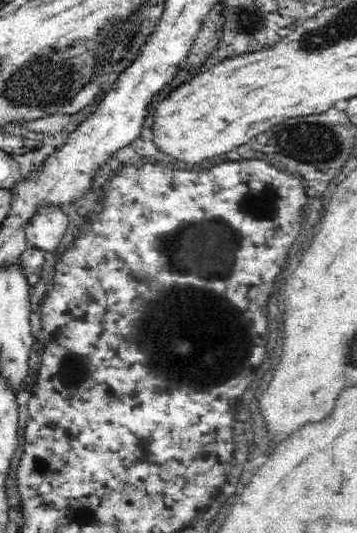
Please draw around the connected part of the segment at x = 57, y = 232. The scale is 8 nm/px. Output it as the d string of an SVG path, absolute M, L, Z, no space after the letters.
M58 206L38 208L28 222L25 232L27 246L52 251L64 237L69 226L65 209Z

